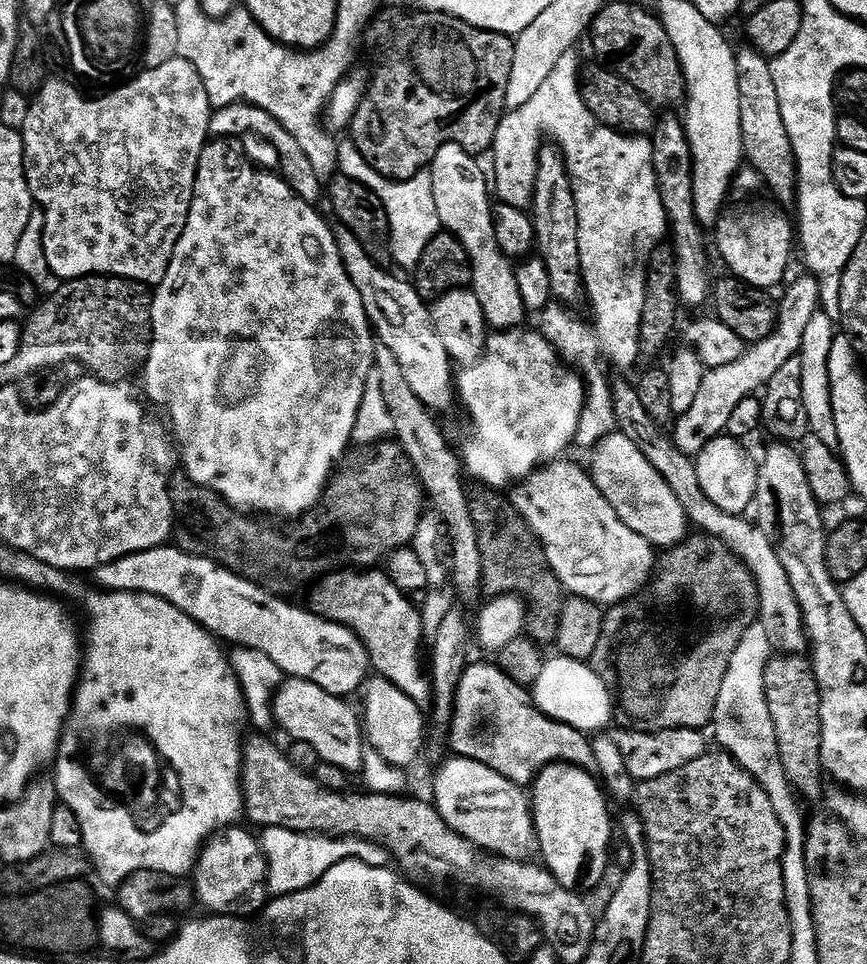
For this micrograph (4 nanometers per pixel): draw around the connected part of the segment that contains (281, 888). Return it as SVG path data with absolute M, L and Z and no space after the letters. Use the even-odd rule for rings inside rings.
M289 828L263 829L262 847L268 862L270 892L273 897L289 896L292 892L309 888L322 878L322 874L326 874L326 870L330 870L330 866L343 860L361 860L366 862L366 866L379 868L387 868L390 864L390 853L383 844L373 844L371 840L295 832Z

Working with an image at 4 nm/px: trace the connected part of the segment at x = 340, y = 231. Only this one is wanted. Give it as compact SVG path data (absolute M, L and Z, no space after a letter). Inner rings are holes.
M337 227L335 233L346 274L350 274L350 282L354 282L358 294L362 294L362 306L377 341L388 348L394 358L398 358L398 366L402 366L402 374L406 377L406 382L410 382L410 390L418 394L423 404L434 410L446 407L454 400L454 364L446 346L442 346L442 338L438 338L434 330L432 314L425 297L409 281L407 284L406 281L391 276L388 270L375 264L370 254L366 254L362 242L358 242L356 235L348 228Z

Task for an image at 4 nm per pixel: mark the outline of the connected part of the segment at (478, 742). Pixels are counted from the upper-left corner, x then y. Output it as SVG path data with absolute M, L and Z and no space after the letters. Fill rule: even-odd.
M469 663L464 669L460 685L456 691L456 706L452 714L448 740L452 743L456 756L465 756L468 760L477 760L490 770L502 774L510 782L528 786L535 781L536 775L551 764L573 764L575 768L595 769L596 759L592 749L592 740L585 733L566 722L558 722L536 707L531 691L519 684L510 674L500 668L499 663L476 664Z

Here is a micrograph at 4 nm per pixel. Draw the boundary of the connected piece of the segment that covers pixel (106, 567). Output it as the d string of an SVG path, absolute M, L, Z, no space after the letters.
M173 546L154 547L104 564L93 571L92 578L105 591L150 593L170 601L217 639L264 652L291 679L314 682L341 698L365 685L372 668L368 648L350 629L288 604L287 599L234 574L207 555L194 556Z

